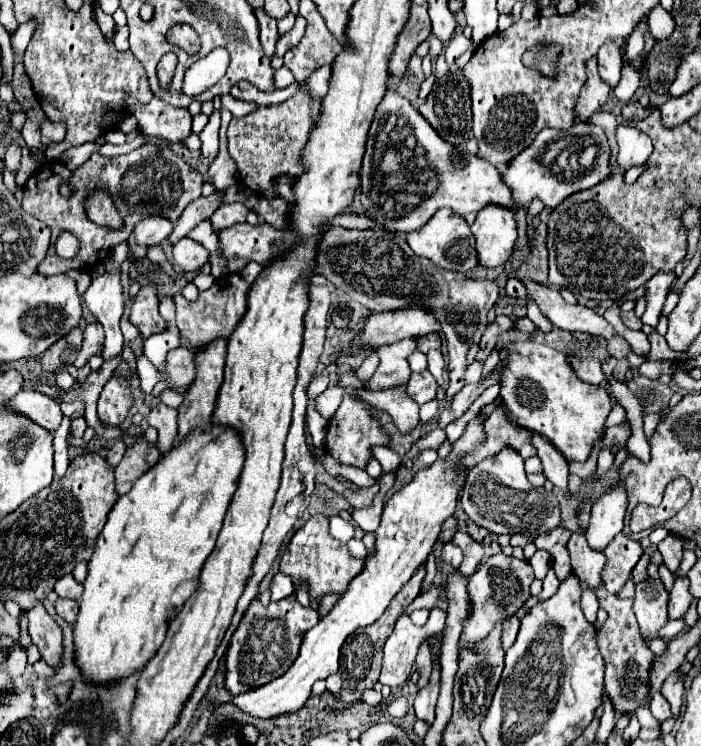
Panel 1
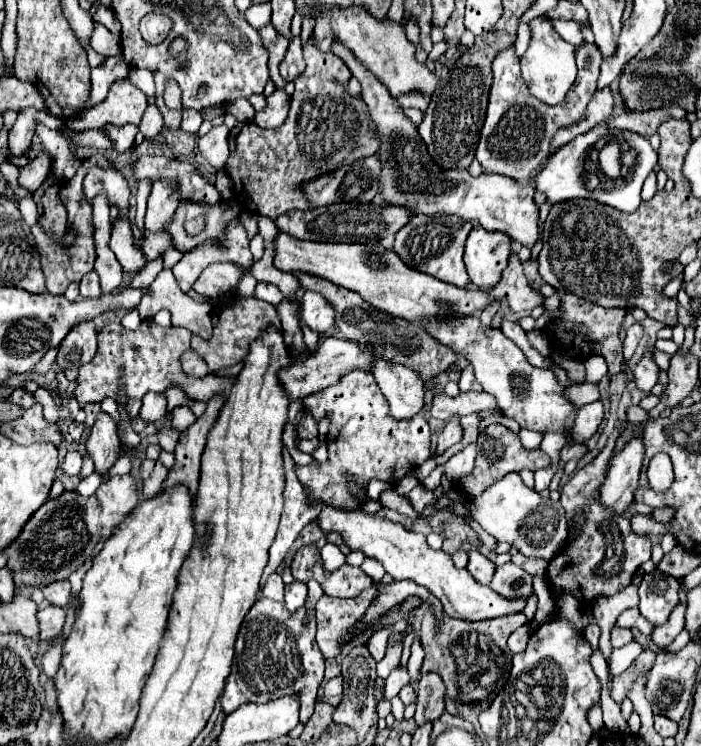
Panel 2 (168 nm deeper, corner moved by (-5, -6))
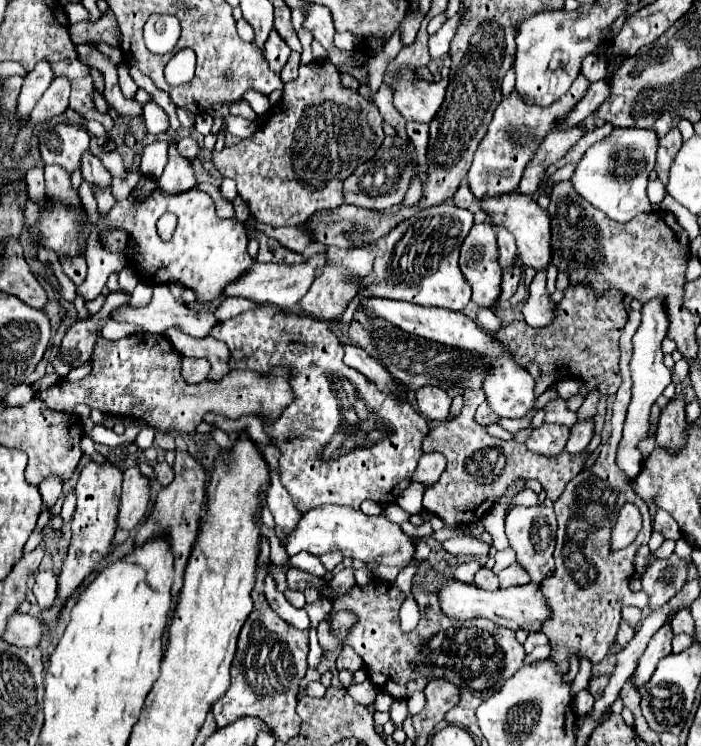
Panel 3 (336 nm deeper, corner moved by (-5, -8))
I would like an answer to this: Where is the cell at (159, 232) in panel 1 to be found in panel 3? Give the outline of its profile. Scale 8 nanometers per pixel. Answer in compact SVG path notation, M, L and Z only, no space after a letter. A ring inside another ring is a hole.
M172 139L170 147L168 147L168 165L166 165L162 177L158 179L158 187L164 193L180 193L180 191L192 189L194 185L196 185L194 169L190 165L190 161L180 155L180 151L176 147L176 139Z

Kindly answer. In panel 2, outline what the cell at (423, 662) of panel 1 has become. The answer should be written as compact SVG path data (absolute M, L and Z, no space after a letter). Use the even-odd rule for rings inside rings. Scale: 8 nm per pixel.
M426 673L420 679L420 689L418 689L418 697L416 697L416 725L422 725L426 721L436 721L440 717L440 713L444 711L444 681L440 679L438 673Z

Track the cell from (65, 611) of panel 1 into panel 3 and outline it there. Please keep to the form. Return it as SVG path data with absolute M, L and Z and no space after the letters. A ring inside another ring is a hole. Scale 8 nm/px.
M14 613L8 617L8 627L4 629L2 639L16 647L38 647L42 639L42 631L44 625L40 623L38 617Z

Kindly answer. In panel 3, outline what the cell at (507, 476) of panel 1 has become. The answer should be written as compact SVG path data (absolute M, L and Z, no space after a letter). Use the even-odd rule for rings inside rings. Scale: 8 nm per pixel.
M512 507L506 515L506 535L510 547L516 551L518 563L526 569L532 583L542 583L554 571L554 537L556 537L556 515L550 507Z

